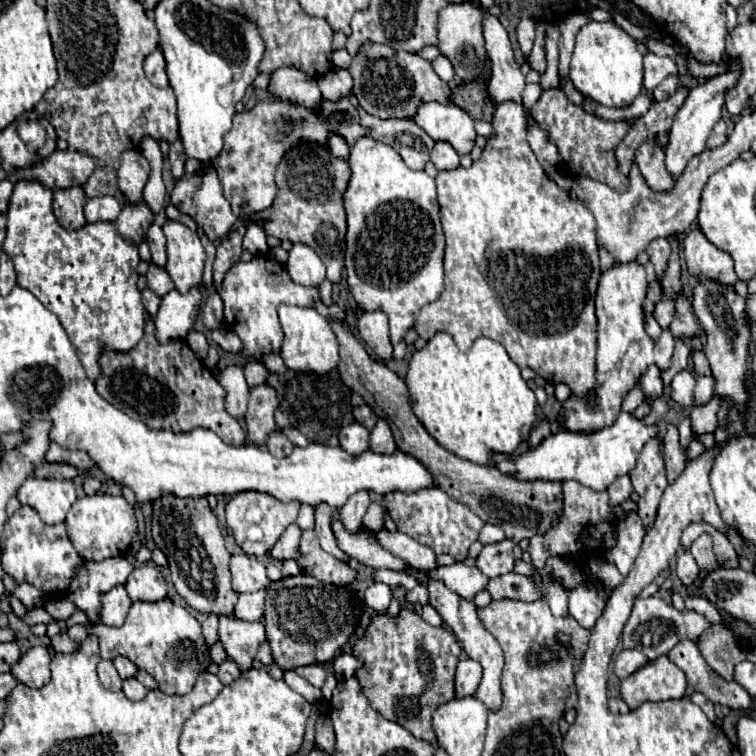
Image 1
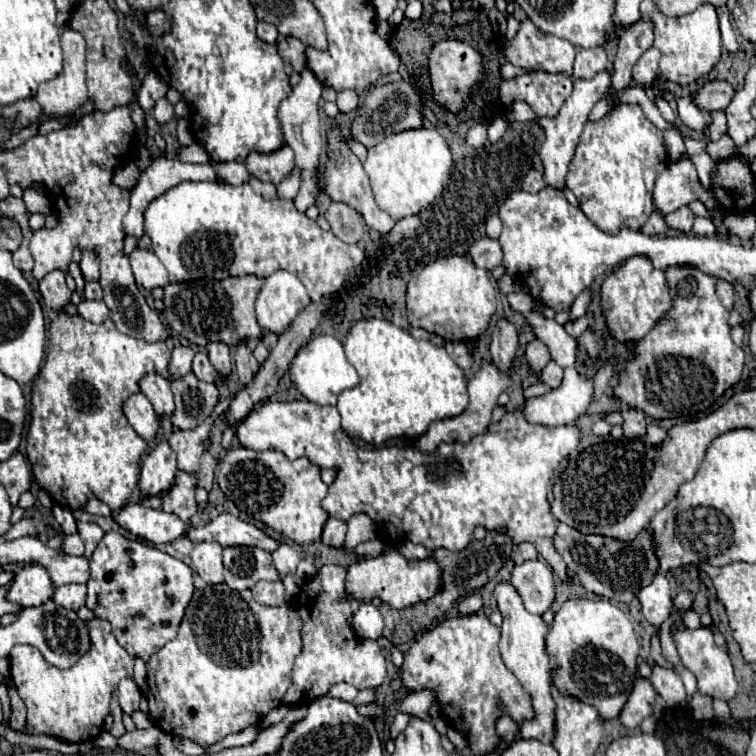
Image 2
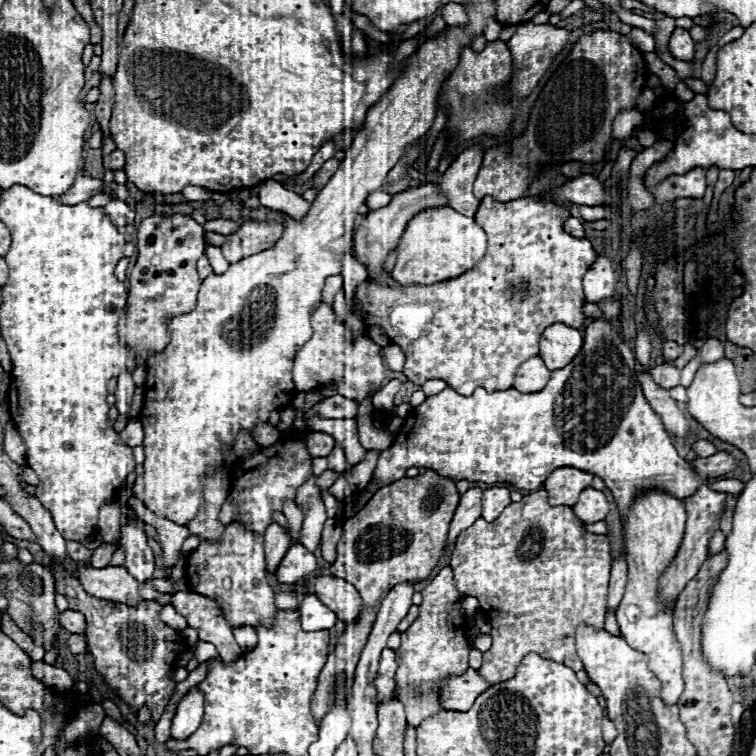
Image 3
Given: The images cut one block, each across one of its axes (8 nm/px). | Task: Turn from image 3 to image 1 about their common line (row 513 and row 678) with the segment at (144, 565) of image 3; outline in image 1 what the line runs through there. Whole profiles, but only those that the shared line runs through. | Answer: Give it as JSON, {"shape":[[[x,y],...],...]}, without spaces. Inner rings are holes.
{"shape":[[[128,678],[128,680],[124,680],[124,694],[130,698],[130,700],[142,700],[150,690],[144,686],[144,684],[140,684],[136,678]]]}

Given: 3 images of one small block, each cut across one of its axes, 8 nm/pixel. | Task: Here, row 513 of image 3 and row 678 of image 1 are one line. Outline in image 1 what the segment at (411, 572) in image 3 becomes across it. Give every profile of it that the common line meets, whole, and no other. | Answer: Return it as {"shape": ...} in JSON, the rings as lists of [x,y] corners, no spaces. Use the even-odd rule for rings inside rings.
{"shape":[[[410,608],[400,610],[398,618],[374,616],[366,636],[352,648],[352,654],[364,664],[356,678],[370,704],[386,720],[404,726],[418,740],[426,740],[432,746],[436,746],[432,714],[438,706],[456,698],[454,674],[460,652],[462,648],[448,628],[426,624]]]}

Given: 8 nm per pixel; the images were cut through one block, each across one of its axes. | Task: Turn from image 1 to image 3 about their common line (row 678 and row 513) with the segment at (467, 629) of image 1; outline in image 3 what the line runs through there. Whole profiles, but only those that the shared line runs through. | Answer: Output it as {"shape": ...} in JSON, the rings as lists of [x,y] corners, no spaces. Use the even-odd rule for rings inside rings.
{"shape":[[[486,488],[482,494],[482,518],[486,522],[494,522],[510,502],[508,488]]]}

